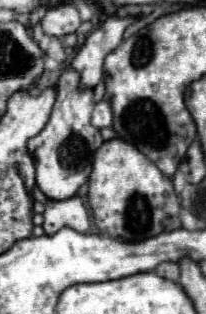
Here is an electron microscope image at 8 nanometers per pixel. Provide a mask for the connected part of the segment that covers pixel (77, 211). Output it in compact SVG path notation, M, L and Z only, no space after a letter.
M69 197L63 201L47 201L43 213L45 235L55 235L63 227L71 227L79 233L89 231L89 217L83 201L79 197Z

